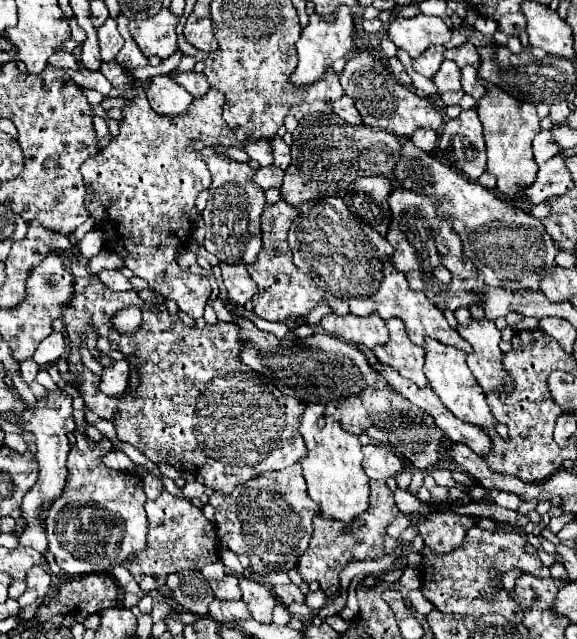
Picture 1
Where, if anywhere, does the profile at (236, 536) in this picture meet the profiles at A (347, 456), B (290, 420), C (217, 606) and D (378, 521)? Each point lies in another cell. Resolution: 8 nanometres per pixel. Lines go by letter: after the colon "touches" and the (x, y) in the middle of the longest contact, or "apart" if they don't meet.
A: touches (307, 490)
B: touches (254, 477)
C: apart
D: touches (309, 540)

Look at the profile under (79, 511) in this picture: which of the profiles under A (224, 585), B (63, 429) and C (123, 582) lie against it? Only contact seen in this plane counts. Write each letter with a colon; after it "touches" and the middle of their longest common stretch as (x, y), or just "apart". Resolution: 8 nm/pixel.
A: apart
B: touches (67, 473)
C: touches (114, 566)

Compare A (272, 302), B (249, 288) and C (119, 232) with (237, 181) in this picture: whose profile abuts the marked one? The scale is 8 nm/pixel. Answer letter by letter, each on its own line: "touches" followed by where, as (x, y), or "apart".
A: touches (261, 236)
B: touches (234, 264)
C: touches (209, 173)

